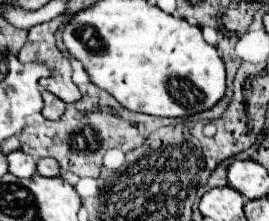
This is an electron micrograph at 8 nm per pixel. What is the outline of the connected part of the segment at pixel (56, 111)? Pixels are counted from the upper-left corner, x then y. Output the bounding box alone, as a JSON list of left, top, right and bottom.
[41,92,65,120]

